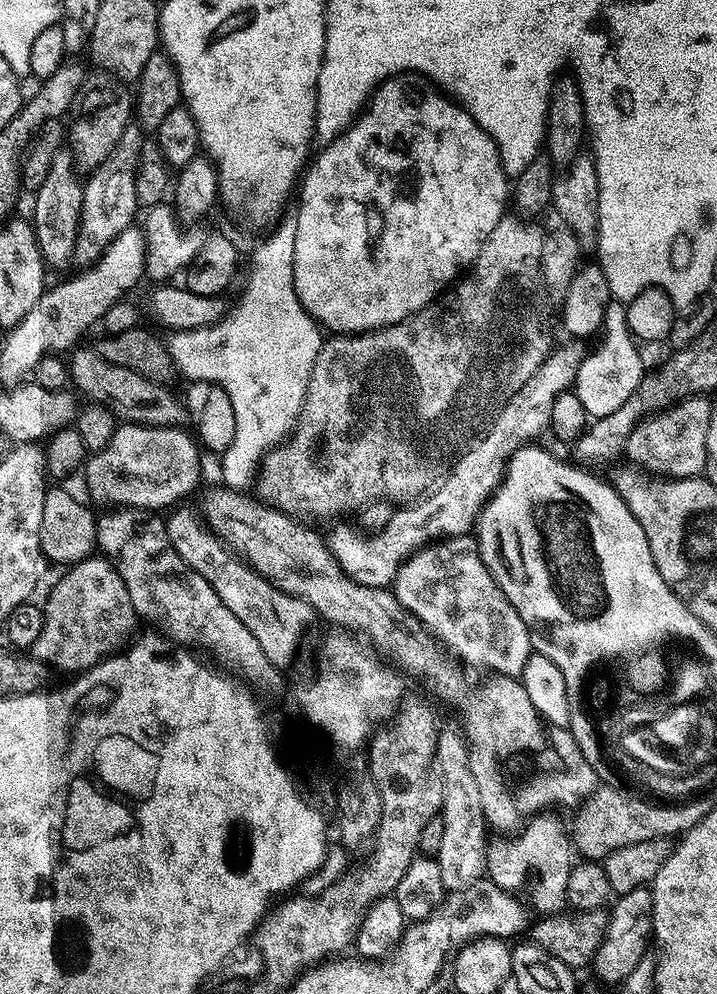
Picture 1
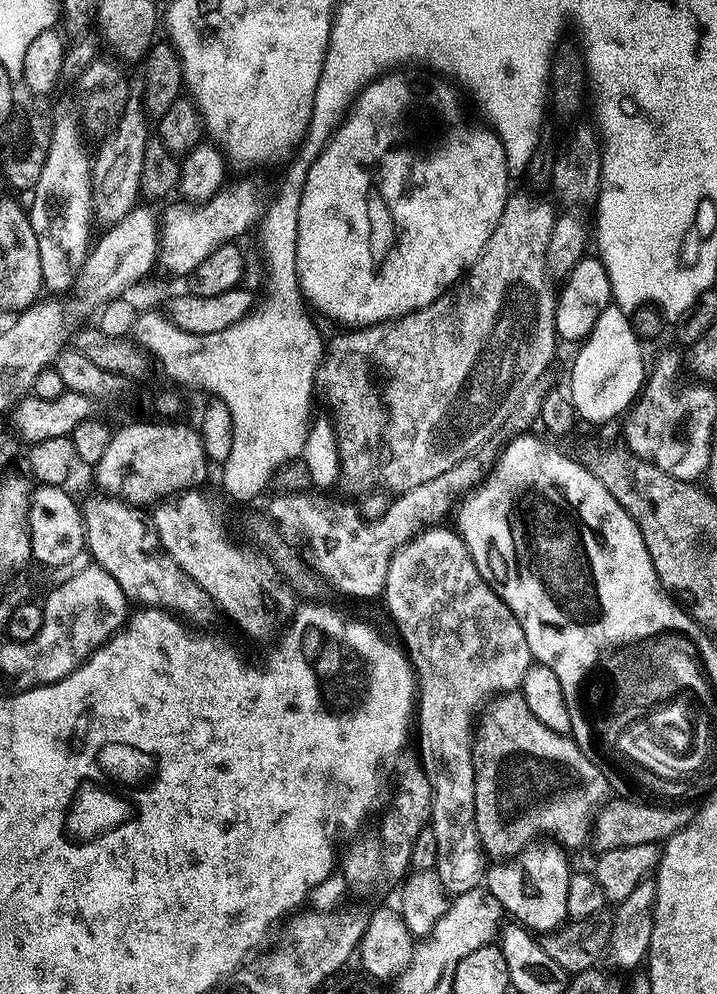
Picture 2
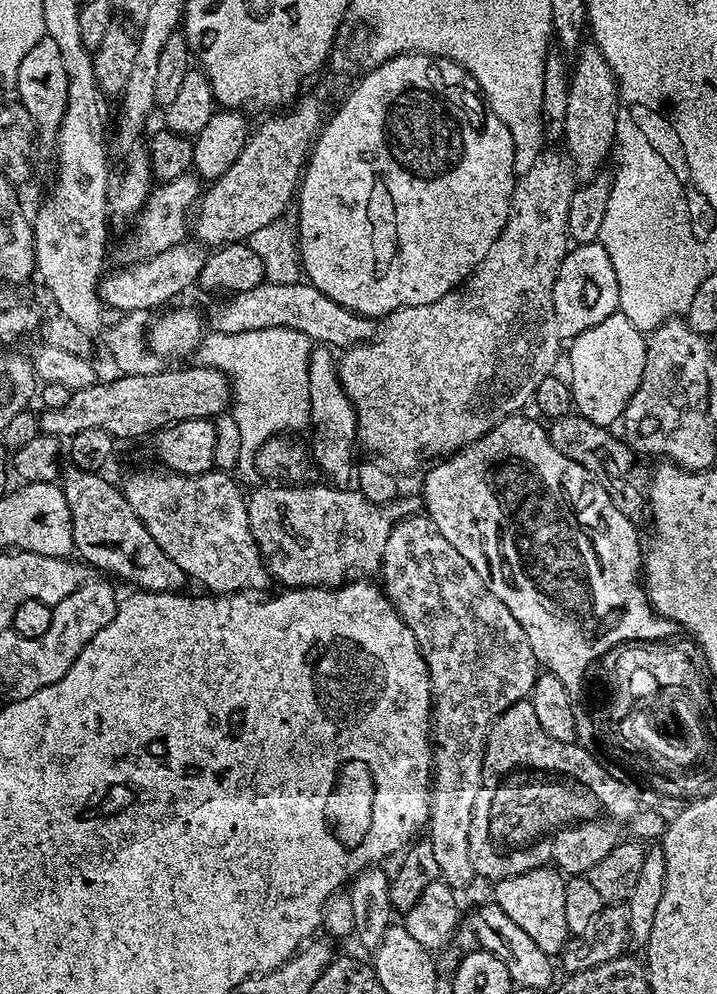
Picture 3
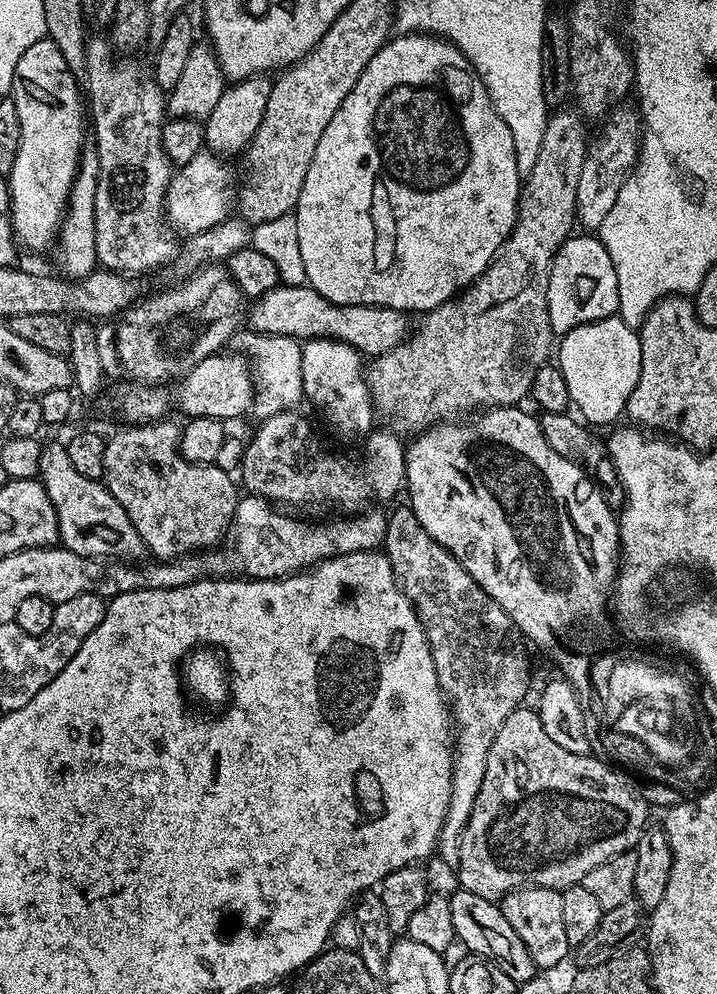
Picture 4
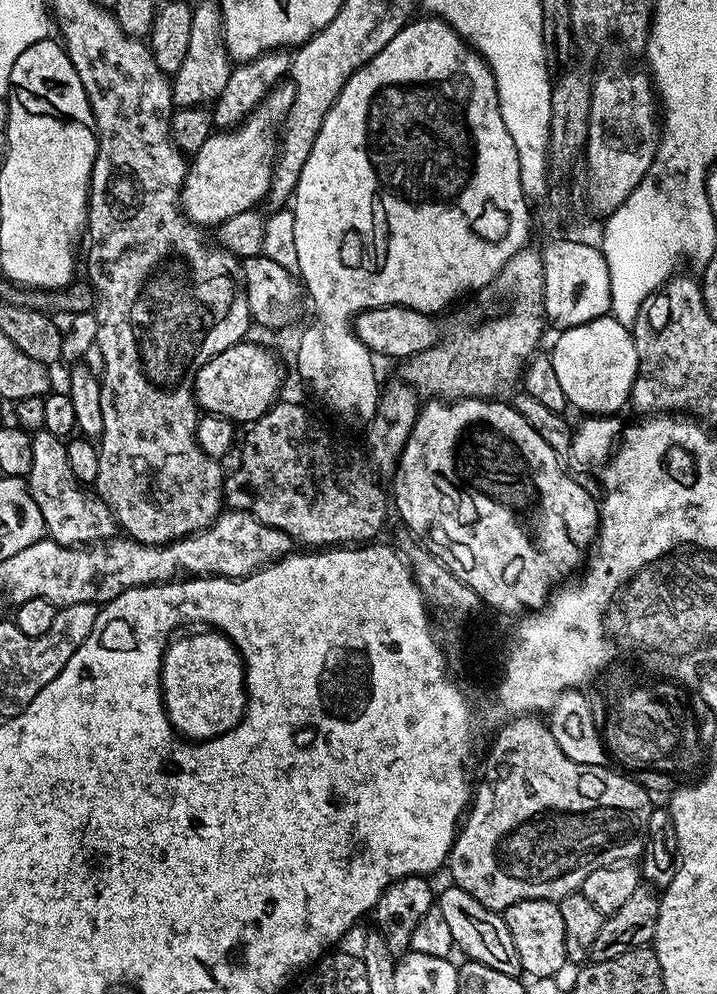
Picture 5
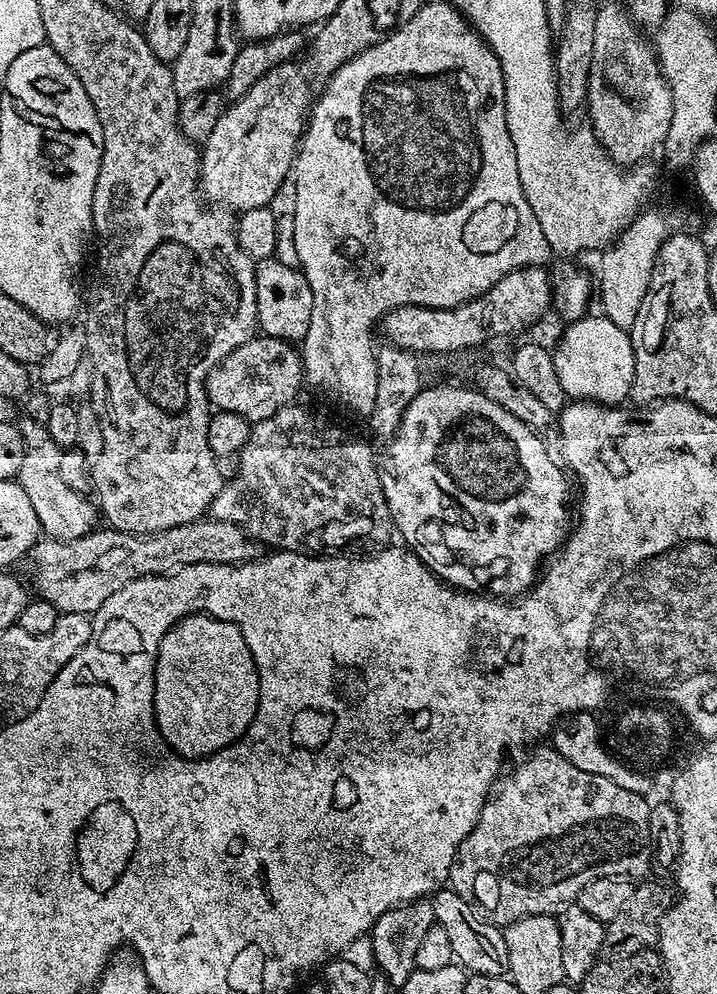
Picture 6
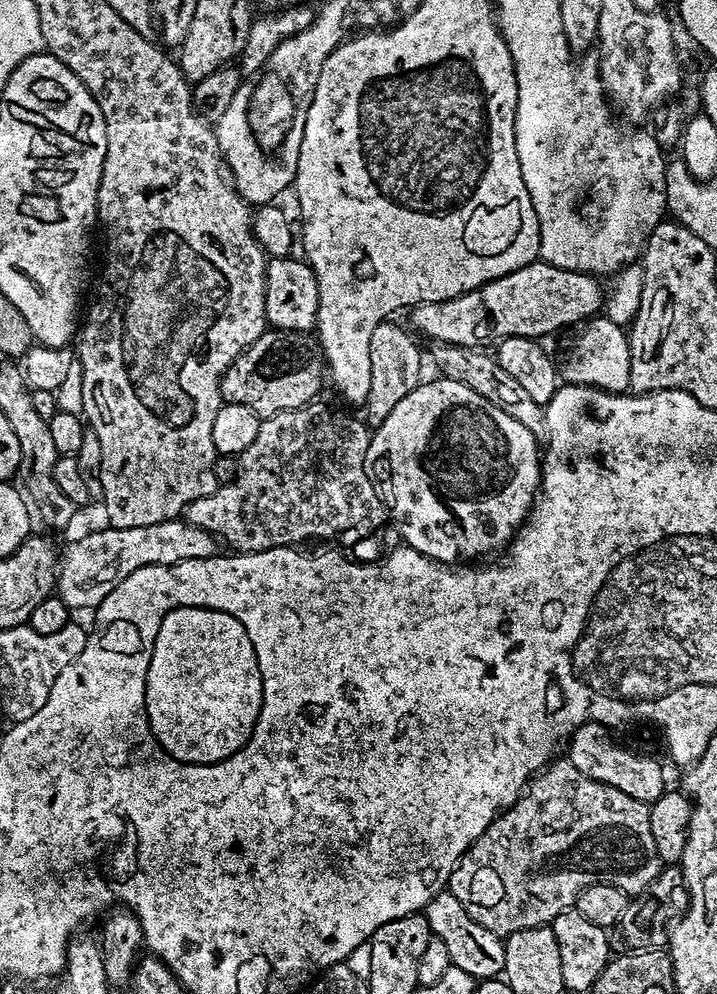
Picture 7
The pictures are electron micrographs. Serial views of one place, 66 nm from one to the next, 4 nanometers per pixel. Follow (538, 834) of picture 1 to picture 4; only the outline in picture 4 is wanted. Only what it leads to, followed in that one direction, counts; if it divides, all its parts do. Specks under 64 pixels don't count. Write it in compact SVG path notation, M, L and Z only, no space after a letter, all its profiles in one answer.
M533 884L506 893L500 897L498 905L506 922L514 926L514 934L522 938L522 946L526 946L526 954L530 954L537 969L556 968L567 956L569 959L570 945L562 915L562 891Z

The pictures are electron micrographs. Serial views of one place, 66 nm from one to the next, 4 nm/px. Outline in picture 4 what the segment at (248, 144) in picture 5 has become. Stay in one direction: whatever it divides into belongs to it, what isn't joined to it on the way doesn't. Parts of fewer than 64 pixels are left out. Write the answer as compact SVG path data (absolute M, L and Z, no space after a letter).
M202 150L186 166L173 171L172 181L164 189L164 214L173 233L187 238L229 219L227 208L233 207L234 188L232 192L232 172L224 164L221 157Z

